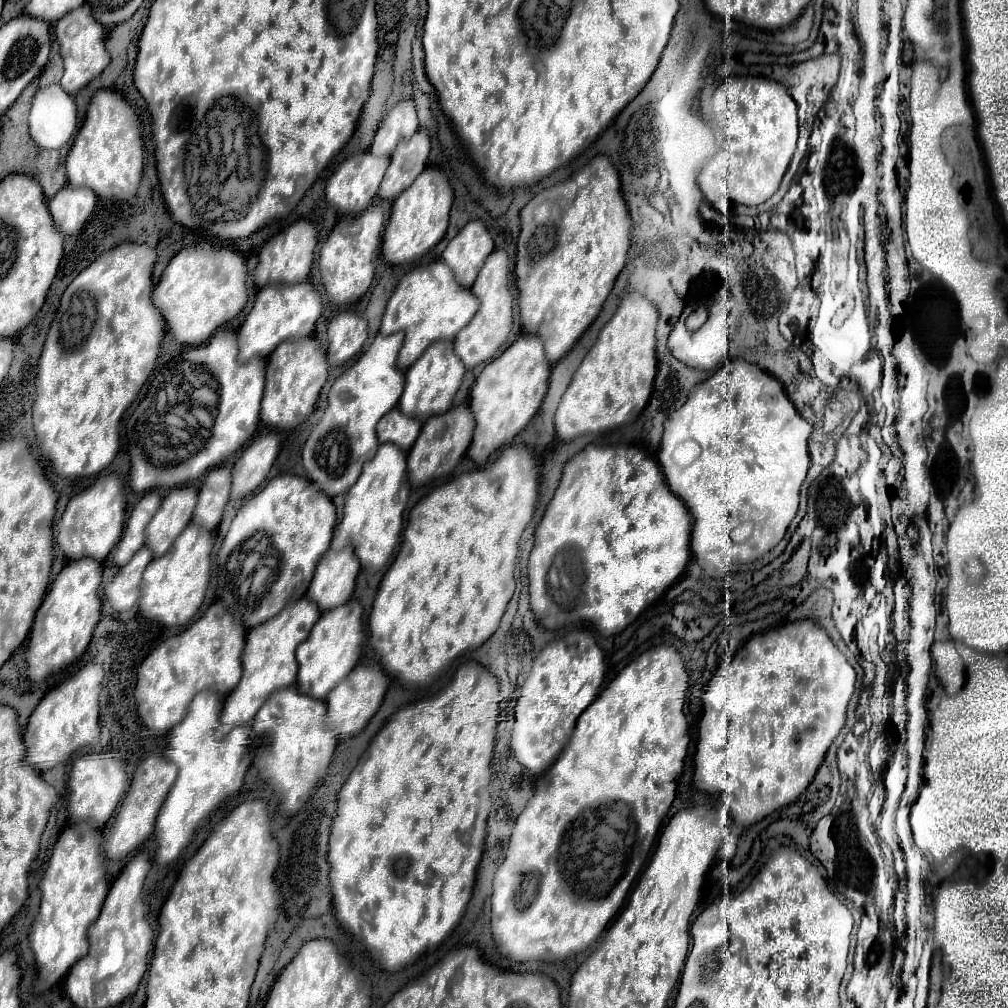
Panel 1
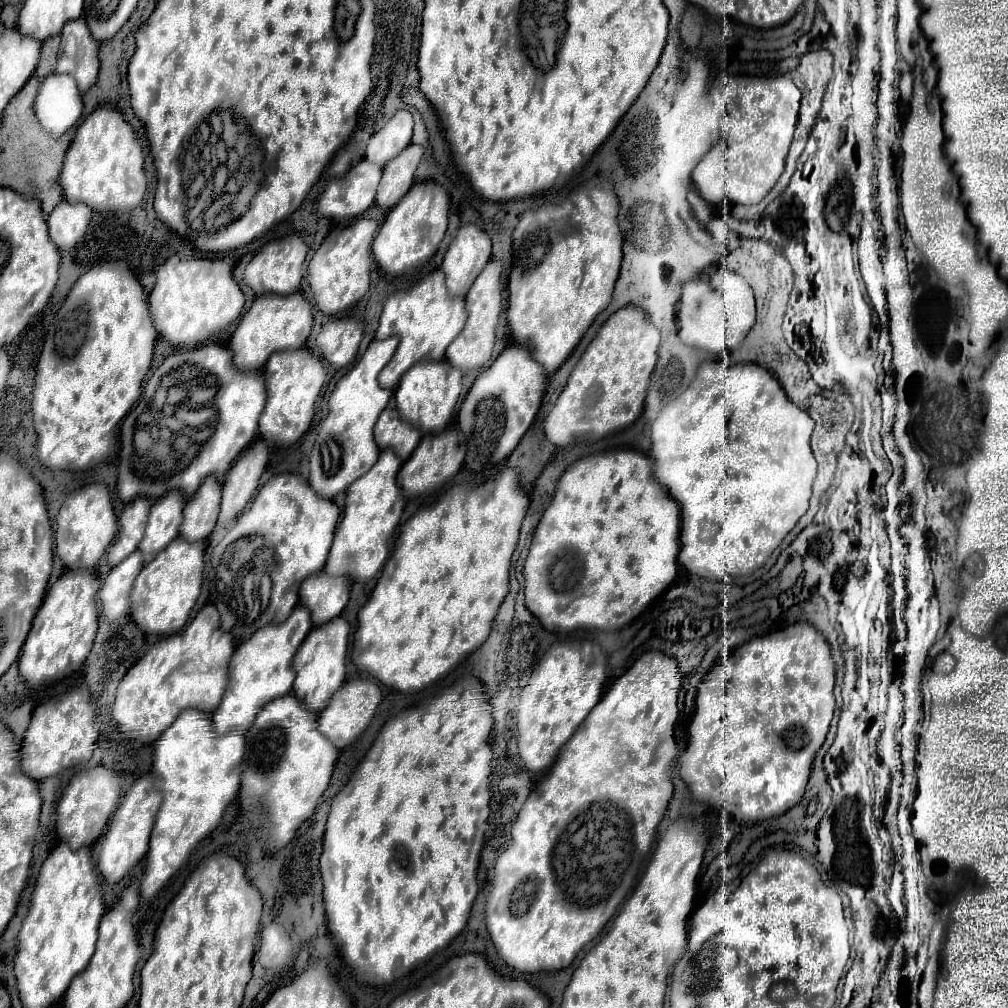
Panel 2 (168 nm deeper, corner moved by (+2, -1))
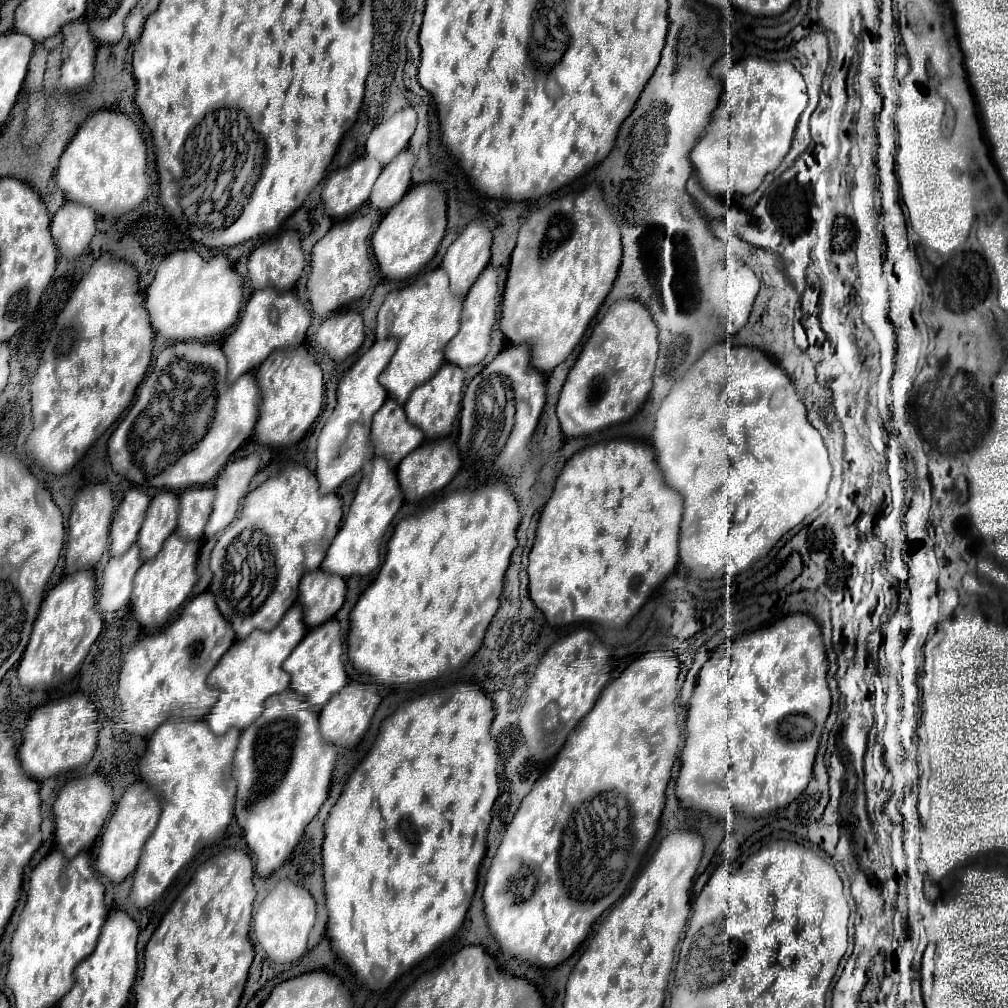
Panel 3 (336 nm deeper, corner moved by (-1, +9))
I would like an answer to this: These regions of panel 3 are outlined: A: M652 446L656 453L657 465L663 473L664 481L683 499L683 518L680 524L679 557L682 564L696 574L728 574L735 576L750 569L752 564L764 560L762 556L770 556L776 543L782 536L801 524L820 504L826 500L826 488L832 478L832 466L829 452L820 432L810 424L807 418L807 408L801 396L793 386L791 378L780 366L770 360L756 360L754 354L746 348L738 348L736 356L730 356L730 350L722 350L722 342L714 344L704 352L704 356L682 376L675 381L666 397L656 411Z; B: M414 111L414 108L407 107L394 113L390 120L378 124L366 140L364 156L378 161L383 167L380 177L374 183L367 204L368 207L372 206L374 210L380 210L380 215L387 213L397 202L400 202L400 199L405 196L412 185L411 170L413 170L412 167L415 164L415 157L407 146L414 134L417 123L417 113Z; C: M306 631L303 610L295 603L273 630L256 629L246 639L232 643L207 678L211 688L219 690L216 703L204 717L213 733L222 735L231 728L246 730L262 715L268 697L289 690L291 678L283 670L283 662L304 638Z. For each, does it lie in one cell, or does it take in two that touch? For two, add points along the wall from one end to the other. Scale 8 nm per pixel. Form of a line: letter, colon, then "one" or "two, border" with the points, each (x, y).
A: one
B: two, border (407, 148), (402, 149), (383, 167)
C: one

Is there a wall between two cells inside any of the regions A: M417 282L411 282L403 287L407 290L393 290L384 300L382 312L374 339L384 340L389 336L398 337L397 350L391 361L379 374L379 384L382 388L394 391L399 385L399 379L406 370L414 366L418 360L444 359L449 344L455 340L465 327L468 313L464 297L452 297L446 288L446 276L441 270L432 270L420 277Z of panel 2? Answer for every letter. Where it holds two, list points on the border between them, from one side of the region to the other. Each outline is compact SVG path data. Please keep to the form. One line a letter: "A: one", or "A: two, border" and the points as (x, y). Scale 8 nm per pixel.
A: one

